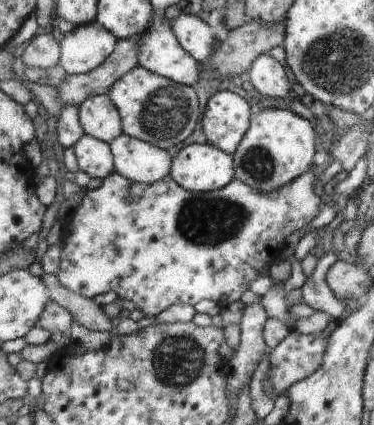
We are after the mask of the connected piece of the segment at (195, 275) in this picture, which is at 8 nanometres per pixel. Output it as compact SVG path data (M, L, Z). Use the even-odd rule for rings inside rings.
M313 165L305 174L296 177L292 182L289 182L287 186L283 186L273 194L257 193L252 187L249 187L246 183L239 181L237 178L233 178L231 183L228 183L221 189L205 193L194 193L177 185L170 175L165 176L157 183L142 184L139 182L132 182L130 179L119 175L117 172L111 173L106 178L103 178L103 183L100 187L88 190L85 193L77 211L62 220L63 235L61 240L63 249L59 272L56 273L56 276L59 278L59 281L73 293L78 293L92 300L95 295L113 291L113 293L117 293L119 298L122 297L123 300L133 301L136 305L136 309L143 311L145 317L155 317L176 303L194 306L195 303L207 301L207 299L211 299L211 301L215 301L219 306L225 308L227 305L239 301L241 295L243 295L247 289L249 290L249 285L267 269L267 266L271 266L274 261L281 259L285 246L287 246L285 239L287 239L291 233L297 231L297 229L307 226L319 213L319 209L323 204L324 195L318 188L318 179L314 174L316 167L316 165Z

